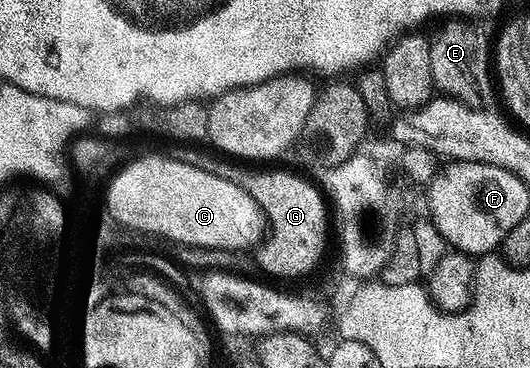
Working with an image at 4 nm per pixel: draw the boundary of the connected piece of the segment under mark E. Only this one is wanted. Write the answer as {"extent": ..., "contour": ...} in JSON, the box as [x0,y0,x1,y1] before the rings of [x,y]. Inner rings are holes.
{"extent":[429,17,497,109],"contour":[[[447,17],[436,29],[435,35],[430,36],[431,48],[429,49],[429,61],[433,65],[433,81],[436,88],[444,96],[459,99],[463,103],[476,109],[487,109],[492,106],[495,95],[497,99],[497,87],[493,82],[493,47],[487,44],[487,35],[479,27],[474,27],[472,20],[467,17]]]}

